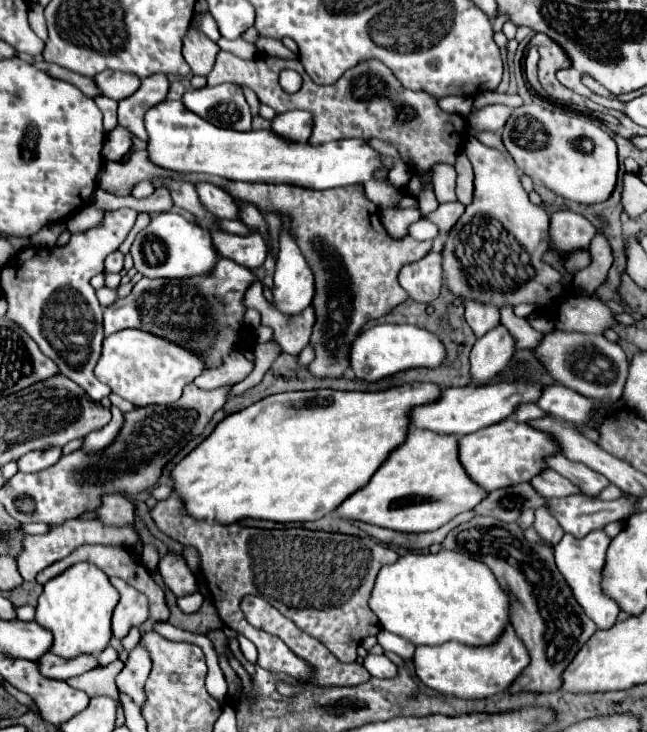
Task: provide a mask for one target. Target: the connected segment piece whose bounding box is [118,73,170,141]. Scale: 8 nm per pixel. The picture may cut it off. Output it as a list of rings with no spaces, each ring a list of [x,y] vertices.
[[[154,73],[150,77],[144,77],[140,89],[134,95],[118,101],[120,125],[138,135],[142,141],[148,141],[148,133],[144,129],[144,115],[150,107],[166,99],[168,87],[170,83],[164,73]]]

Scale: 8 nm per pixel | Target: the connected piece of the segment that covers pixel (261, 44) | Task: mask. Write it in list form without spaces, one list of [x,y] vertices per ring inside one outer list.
[[[259,36],[255,43],[258,51],[262,54],[278,57],[281,59],[299,58],[299,56],[287,49],[281,40]]]

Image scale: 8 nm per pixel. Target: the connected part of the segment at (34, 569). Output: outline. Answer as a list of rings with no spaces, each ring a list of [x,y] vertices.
[[[68,519],[62,525],[50,525],[50,531],[44,535],[26,535],[24,537],[24,549],[18,553],[18,571],[24,577],[24,581],[34,581],[36,575],[46,569],[48,565],[64,559],[70,555],[76,547],[80,545],[90,545],[90,543],[100,543],[100,545],[136,545],[142,543],[140,535],[132,525],[122,525],[122,527],[106,527],[100,519]]]

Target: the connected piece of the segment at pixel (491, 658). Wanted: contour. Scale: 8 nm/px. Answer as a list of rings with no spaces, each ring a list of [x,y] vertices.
[[[508,625],[498,641],[492,645],[484,647],[470,647],[470,645],[460,645],[460,643],[444,643],[436,647],[420,645],[414,651],[414,669],[420,681],[442,693],[442,695],[456,695],[462,699],[480,699],[480,697],[490,697],[494,693],[500,693],[512,685],[512,681],[518,677],[518,673],[530,663],[528,651],[524,643],[518,639],[514,629]]]

